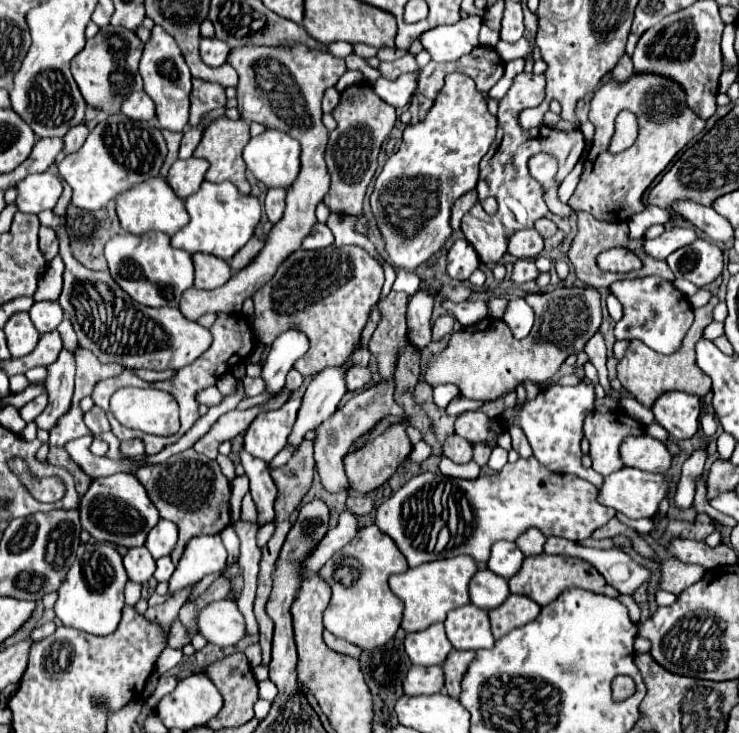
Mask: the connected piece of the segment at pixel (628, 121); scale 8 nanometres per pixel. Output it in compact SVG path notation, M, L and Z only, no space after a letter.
M621 112L615 120L615 134L609 146L609 152L623 152L633 146L635 138L639 136L639 124L633 112Z

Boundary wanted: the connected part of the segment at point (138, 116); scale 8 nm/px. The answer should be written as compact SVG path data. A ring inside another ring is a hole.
M135 92L123 100L121 112L131 120L153 120L155 104L151 102L151 98L145 92Z

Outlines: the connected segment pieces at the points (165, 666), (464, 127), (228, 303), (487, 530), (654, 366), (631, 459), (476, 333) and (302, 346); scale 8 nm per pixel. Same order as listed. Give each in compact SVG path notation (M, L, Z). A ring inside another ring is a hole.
M167 646L159 655L155 664L154 672L158 676L162 676L172 668L174 668L181 660L183 652L180 649L173 649Z
M459 72L447 74L445 86L439 92L433 108L427 112L427 118L419 124L409 124L403 130L403 142L399 150L389 156L387 164L377 176L375 190L371 194L371 210L385 238L389 258L395 266L403 270L415 270L419 264L429 260L429 256L439 252L451 238L451 206L459 196L477 186L479 162L495 140L495 130L497 120L489 114L485 96L475 88L475 82L469 76Z
M303 44L291 48L269 48L269 46L245 46L237 48L229 54L227 62L237 70L237 100L239 112L243 120L259 122L265 128L277 128L287 132L301 144L303 150L303 170L299 170L299 178L287 188L287 206L283 218L271 228L271 236L267 236L267 244L261 254L251 262L251 266L233 274L223 286L215 290L197 290L189 288L183 292L179 302L179 310L185 318L197 320L209 312L241 312L241 304L245 298L251 298L265 282L269 282L279 266L289 254L301 248L303 236L311 232L311 226L317 222L315 206L323 200L329 190L329 172L325 166L325 146L329 132L322 122L323 92L337 84L339 76L347 70L345 60L335 58L327 52L309 50Z
M531 456L527 460L519 458L515 464L505 464L497 474L479 476L475 480L453 480L423 472L377 508L375 524L393 538L411 568L459 554L487 562L495 542L513 542L531 526L539 528L545 536L561 536L573 542L589 538L615 516L615 510L597 504L595 496L597 488L591 482L573 474L549 472ZM443 528L447 528L449 534L441 548L437 542Z
M713 296L705 306L695 308L695 322L689 328L681 350L677 350L675 354L663 356L663 354L651 350L649 346L645 346L643 342L639 342L639 340L629 342L629 348L627 348L625 356L617 364L617 378L619 378L621 386L633 394L633 398L637 402L651 408L653 402L667 390L685 390L685 392L695 394L695 396L705 396L711 390L711 378L707 378L707 374L703 374L703 370L699 370L699 366L695 364L695 344L703 336L705 326L713 322L711 312L717 304L719 304L719 300L717 300L717 296ZM675 384L679 384L679 386L675 386Z
M649 434L627 438L623 442L619 454L621 454L625 466L639 468L643 472L665 474L671 464L671 454L669 454L667 446L661 440L651 438Z
M557 286L549 292L527 294L525 300L535 312L535 324L527 338L515 340L501 320L493 320L493 324L483 320L473 328L463 328L451 336L449 346L439 356L431 356L425 374L427 384L455 384L465 398L493 402L525 380L541 384L553 378L567 356L583 352L587 340L603 322L599 292L591 286Z
M287 330L271 344L271 350L261 370L261 378L265 380L265 392L275 394L285 386L287 372L293 368L293 362L307 352L307 344L307 336L299 330Z

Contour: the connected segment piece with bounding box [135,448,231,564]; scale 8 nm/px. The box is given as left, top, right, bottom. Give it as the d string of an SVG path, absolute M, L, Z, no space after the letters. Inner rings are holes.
M193 448L181 454L171 456L163 464L143 466L135 472L139 482L145 486L149 500L159 510L161 518L171 520L179 526L179 540L175 544L175 552L171 552L173 564L179 562L185 544L201 534L219 534L225 526L229 526L229 496L231 486L223 476L217 462L209 460L203 454L197 454Z

